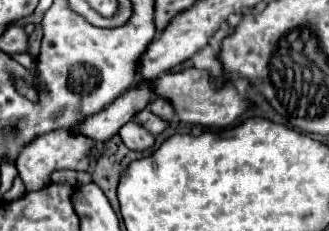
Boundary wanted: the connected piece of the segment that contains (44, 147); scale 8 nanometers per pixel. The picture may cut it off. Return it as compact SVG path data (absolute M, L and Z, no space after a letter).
M55 130L47 136L35 138L35 142L27 144L27 150L21 150L21 156L17 160L17 170L27 186L27 192L43 190L49 184L49 174L59 168L71 168L71 170L85 170L83 166L83 154L87 154L87 146L93 146L95 142L85 138L75 138L75 134L67 134L67 130Z

